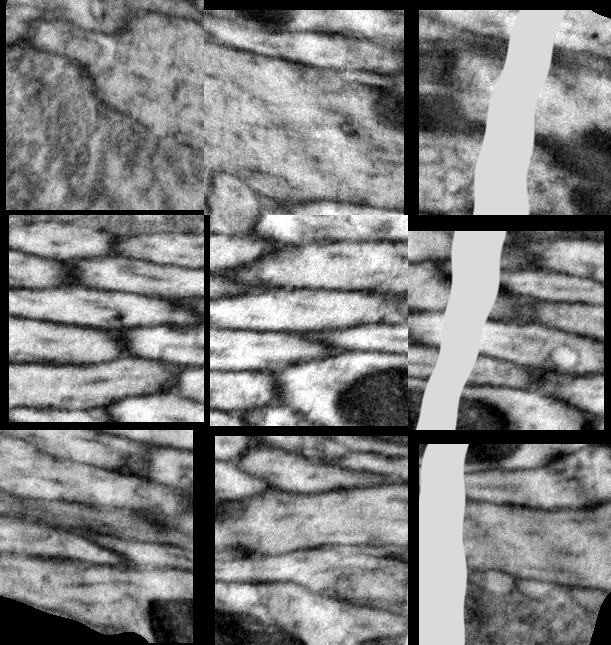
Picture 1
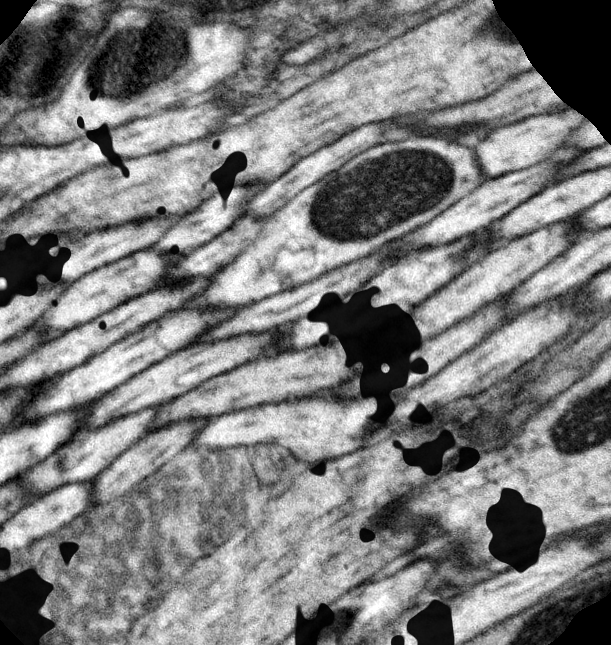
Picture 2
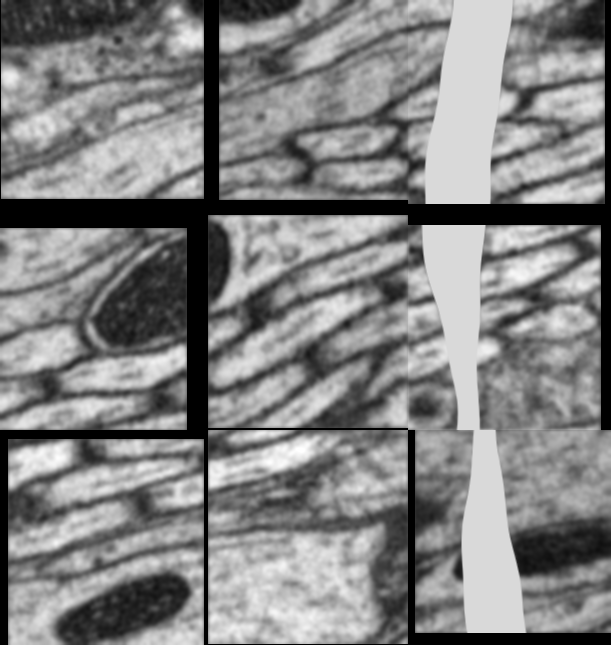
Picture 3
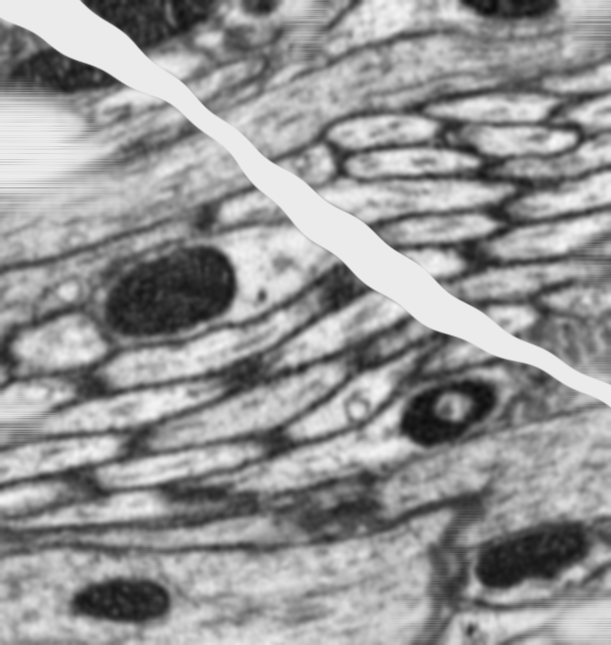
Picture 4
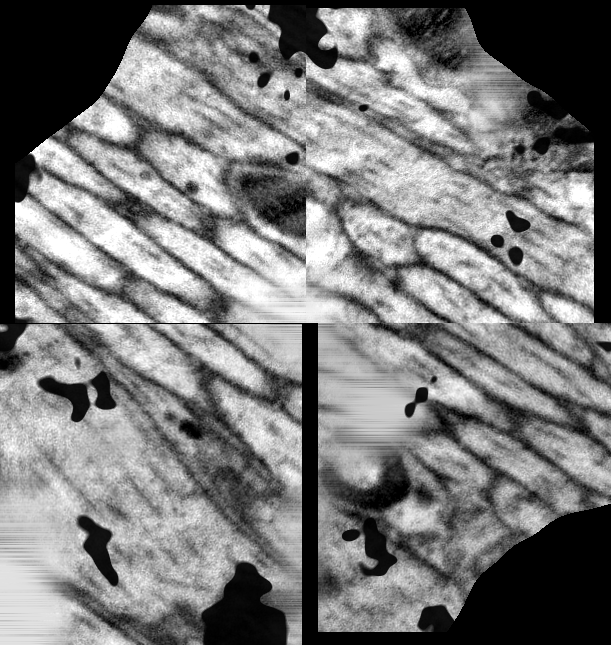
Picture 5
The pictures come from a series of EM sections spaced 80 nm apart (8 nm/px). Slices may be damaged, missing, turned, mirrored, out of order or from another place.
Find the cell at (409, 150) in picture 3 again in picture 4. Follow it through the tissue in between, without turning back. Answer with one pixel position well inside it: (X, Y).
(530, 140)

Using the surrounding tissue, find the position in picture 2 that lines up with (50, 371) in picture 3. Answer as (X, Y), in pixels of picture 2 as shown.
(508, 180)

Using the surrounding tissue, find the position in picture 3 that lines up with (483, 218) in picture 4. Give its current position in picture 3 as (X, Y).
(490, 249)

